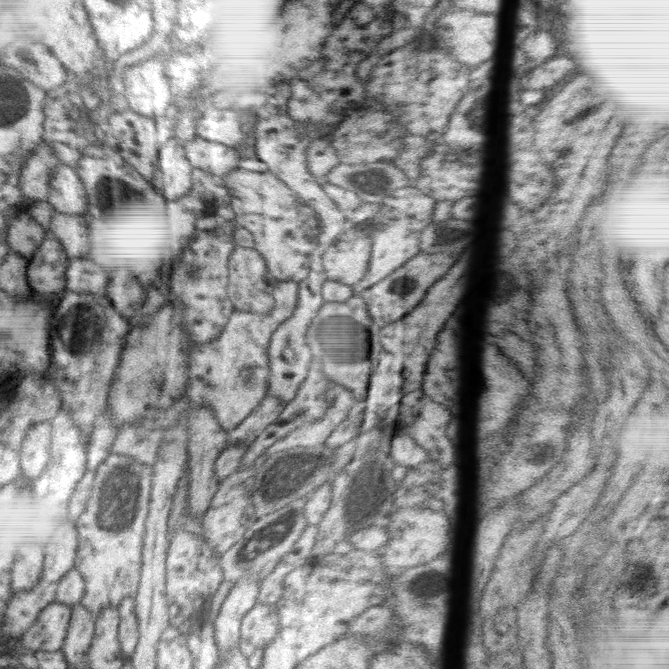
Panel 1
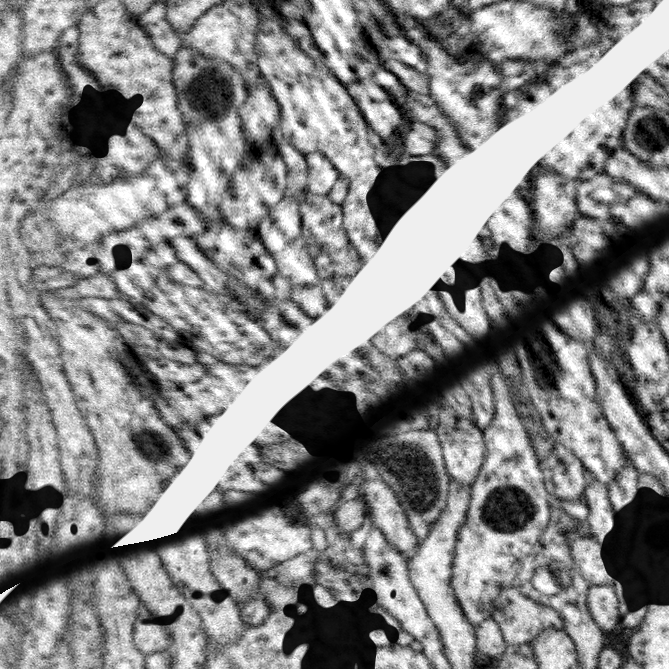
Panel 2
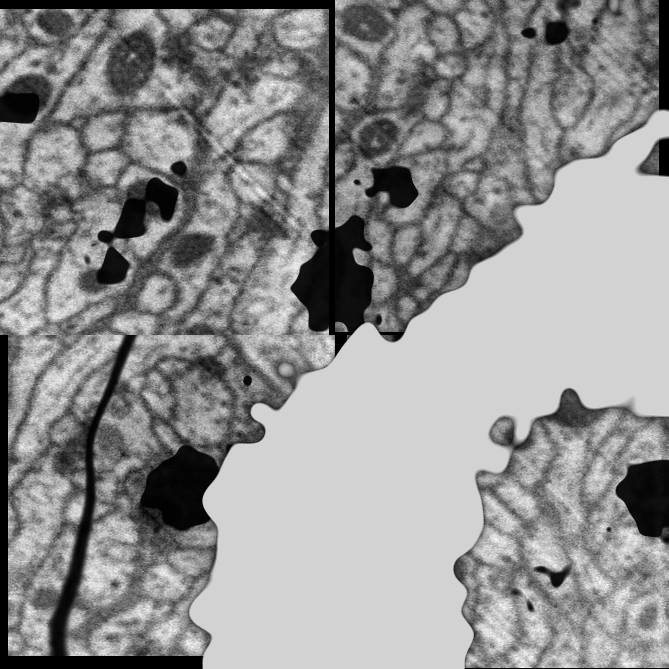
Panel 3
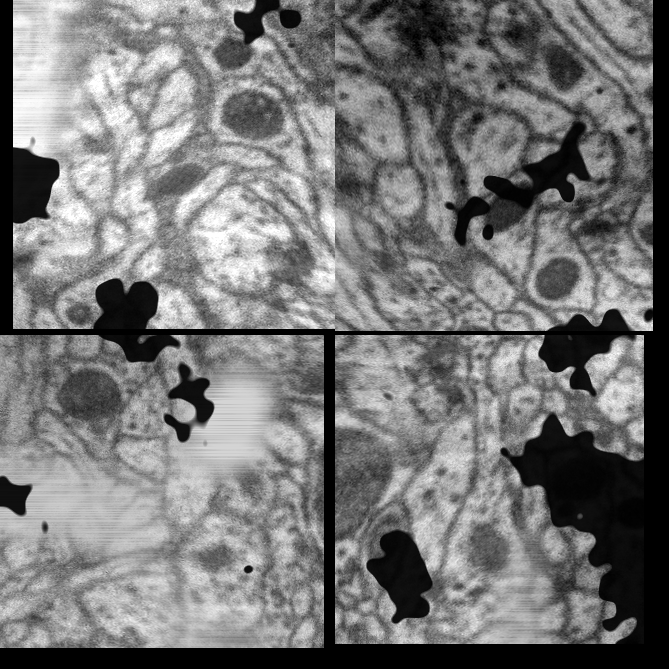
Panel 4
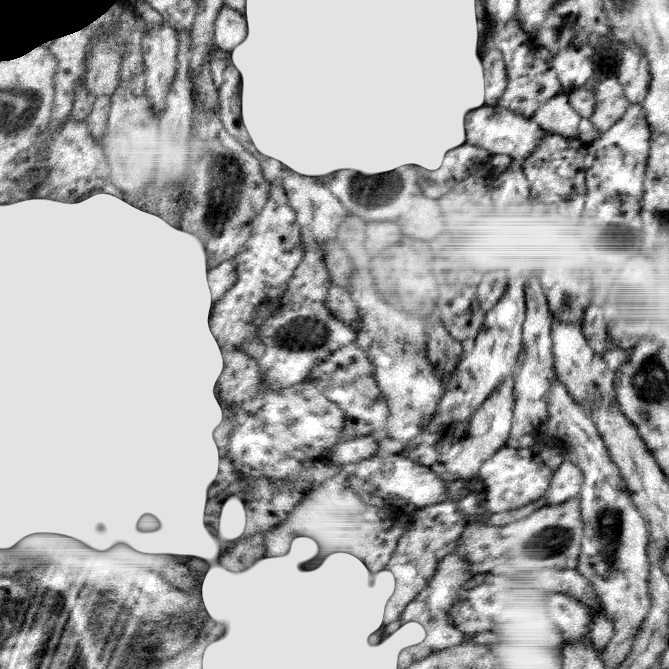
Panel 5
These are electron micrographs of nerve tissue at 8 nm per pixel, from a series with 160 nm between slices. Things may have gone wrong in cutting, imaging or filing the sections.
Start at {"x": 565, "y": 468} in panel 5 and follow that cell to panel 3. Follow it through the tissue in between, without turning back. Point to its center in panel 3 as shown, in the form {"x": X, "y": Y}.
{"x": 102, "y": 169}

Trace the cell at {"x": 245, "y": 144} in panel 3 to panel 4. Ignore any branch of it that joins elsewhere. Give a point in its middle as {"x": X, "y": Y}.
{"x": 371, "y": 112}

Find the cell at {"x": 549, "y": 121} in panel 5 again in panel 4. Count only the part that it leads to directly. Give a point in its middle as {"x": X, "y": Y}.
{"x": 624, "y": 396}

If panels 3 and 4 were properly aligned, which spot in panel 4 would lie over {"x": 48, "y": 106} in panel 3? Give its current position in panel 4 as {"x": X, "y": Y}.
{"x": 632, "y": 104}

